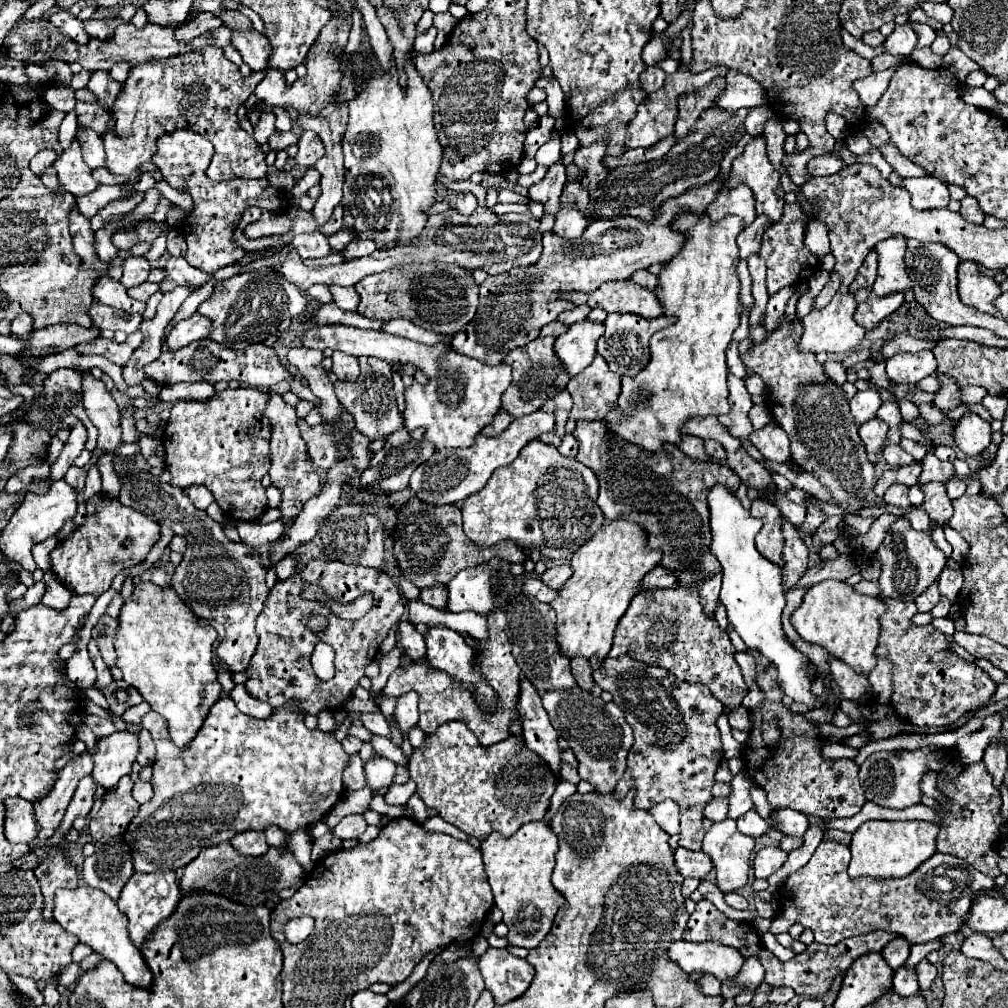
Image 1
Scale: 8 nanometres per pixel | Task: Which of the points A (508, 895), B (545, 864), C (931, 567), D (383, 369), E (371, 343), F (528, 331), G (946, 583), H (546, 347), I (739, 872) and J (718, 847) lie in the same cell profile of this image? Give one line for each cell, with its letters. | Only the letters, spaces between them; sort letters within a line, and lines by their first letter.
A B
C
D
E
F
G
H
I J

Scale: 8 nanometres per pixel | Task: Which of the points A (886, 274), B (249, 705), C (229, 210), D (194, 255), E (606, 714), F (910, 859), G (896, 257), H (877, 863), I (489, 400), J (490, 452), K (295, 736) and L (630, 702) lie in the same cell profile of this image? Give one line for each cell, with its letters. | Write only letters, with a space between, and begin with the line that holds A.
A G
B
C D
E
F H
I
J
K
L

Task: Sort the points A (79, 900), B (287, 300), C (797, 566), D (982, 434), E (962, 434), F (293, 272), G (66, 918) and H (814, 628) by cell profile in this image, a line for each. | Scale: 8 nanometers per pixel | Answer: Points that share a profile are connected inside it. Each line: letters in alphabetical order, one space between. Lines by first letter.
A G
B
C
D E
F
H

